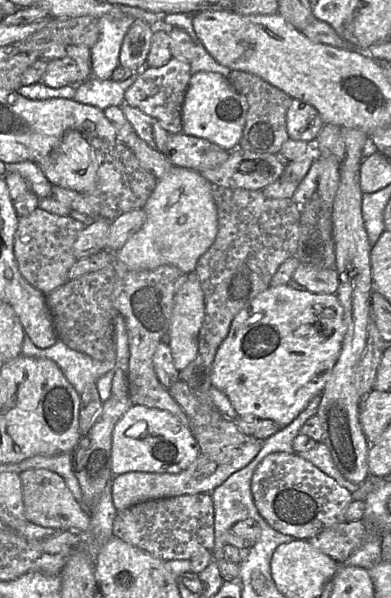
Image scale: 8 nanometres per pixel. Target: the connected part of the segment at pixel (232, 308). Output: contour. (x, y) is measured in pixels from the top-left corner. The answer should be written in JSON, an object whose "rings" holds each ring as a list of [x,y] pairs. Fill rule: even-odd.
{"rings":[[[212,184],[212,196],[217,208],[218,232],[211,247],[199,258],[195,273],[199,279],[205,302],[205,316],[198,335],[198,351],[195,359],[179,371],[179,379],[187,384],[197,399],[192,425],[218,423],[224,416],[213,404],[209,389],[211,369],[216,352],[226,338],[235,315],[249,301],[270,286],[278,267],[295,256],[299,238],[300,206],[291,199],[267,198],[262,190],[226,188]]]}

